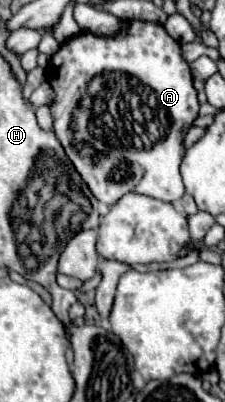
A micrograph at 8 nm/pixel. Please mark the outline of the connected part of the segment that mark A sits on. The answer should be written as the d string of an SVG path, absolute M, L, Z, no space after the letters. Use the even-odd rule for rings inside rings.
M133 19L133 21L127 21L127 25L125 25L119 33L115 33L113 37L89 35L89 33L81 33L81 35L73 37L71 41L63 43L63 45L59 47L59 51L51 57L49 67L47 67L47 81L49 81L49 85L51 85L53 91L55 91L55 101L51 103L53 131L55 131L57 139L61 141L61 145L63 145L63 149L65 149L65 155L67 155L67 157L71 159L71 163L75 165L77 173L81 175L81 179L89 185L91 193L93 193L101 203L113 205L117 199L121 199L121 197L123 197L125 193L129 193L129 191L143 193L143 195L149 195L149 197L155 197L155 199L161 199L161 201L169 201L169 203L181 199L181 195L185 193L183 181L181 181L181 175L179 175L179 163L181 163L183 151L185 151L185 147L183 147L181 143L183 143L183 135L185 135L187 127L193 123L193 119L195 119L197 113L199 113L199 101L197 101L197 89L193 87L193 77L191 77L191 73L189 73L189 65L187 65L187 61L185 61L183 55L181 55L181 43L175 41L175 39L165 31L165 27L163 27L161 23L135 21L135 19ZM83 91L85 91L85 95L87 95L87 91L89 91L89 97L99 97L99 117L93 119L93 121L95 121L93 127L91 127L91 125L85 127L85 129L89 129L89 133L83 133L83 135L79 137L79 133L77 133L75 129L71 129L71 111L73 111L73 121L75 121L75 113L77 113L75 103L79 103L79 99L85 97Z

